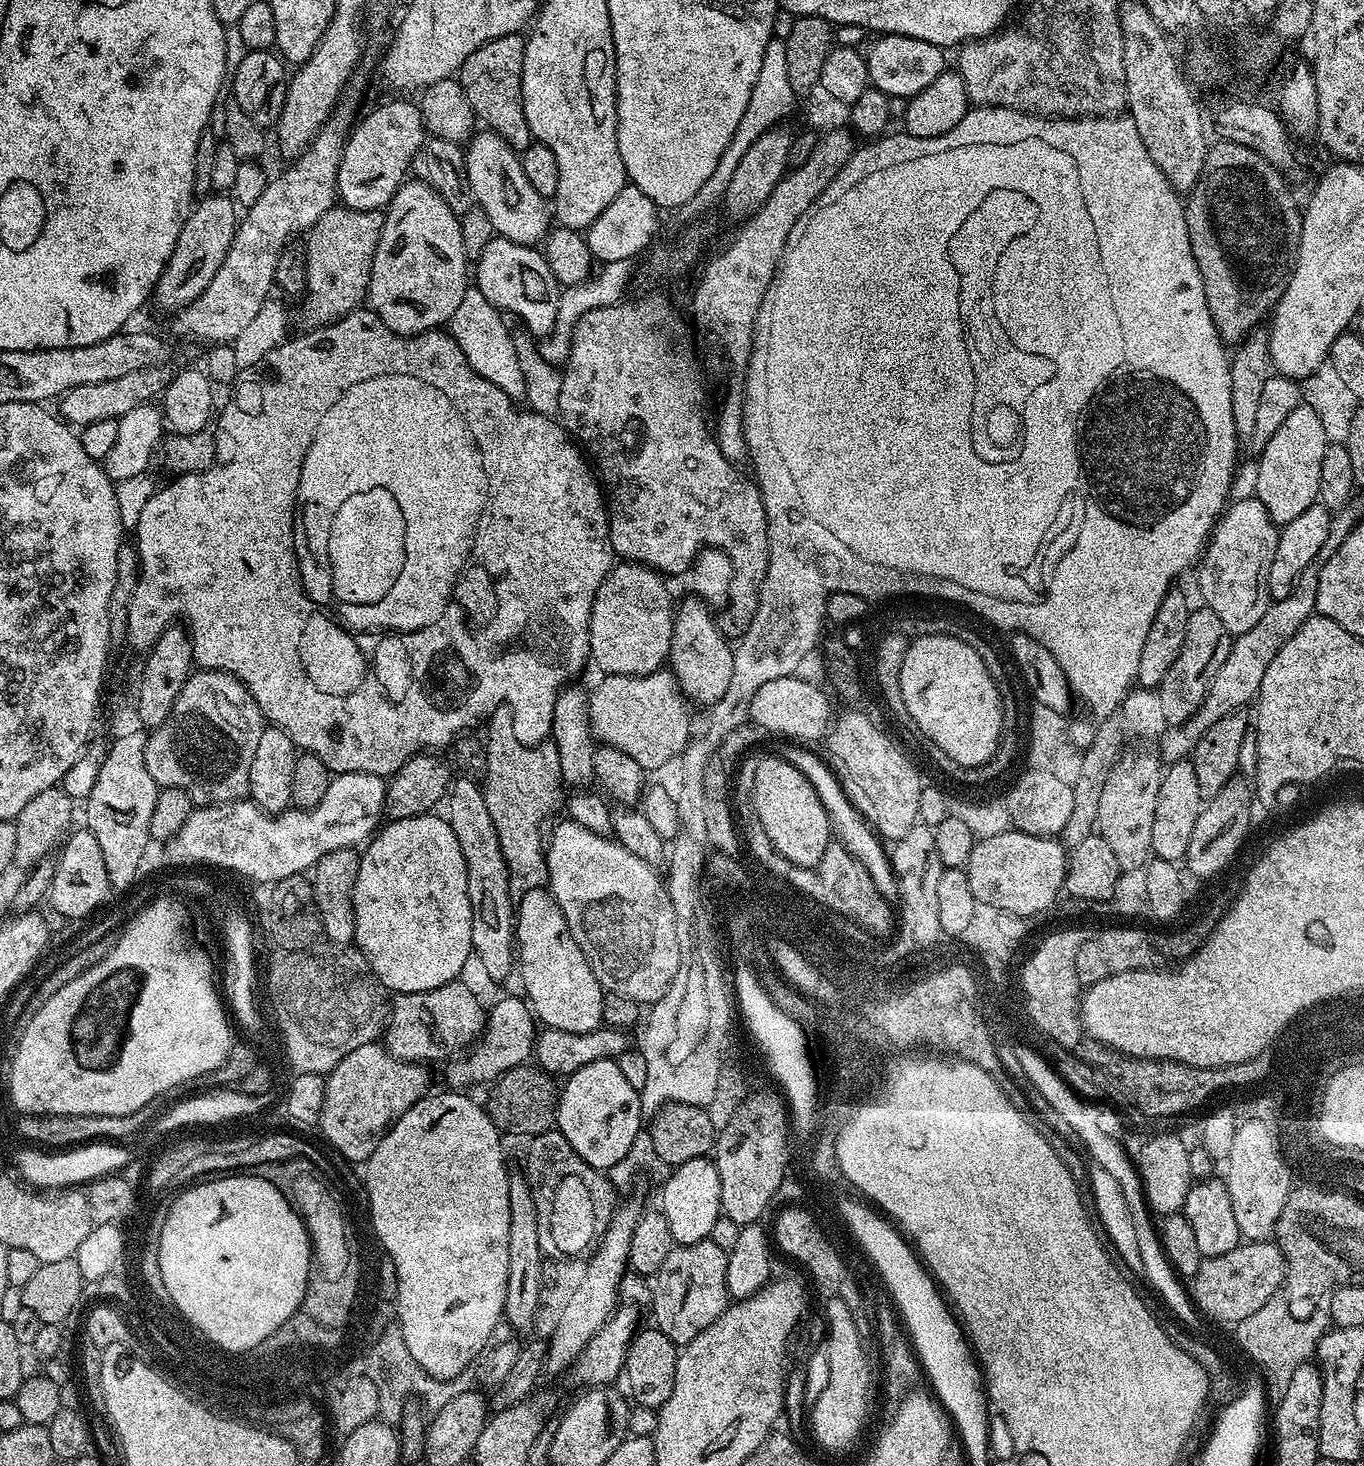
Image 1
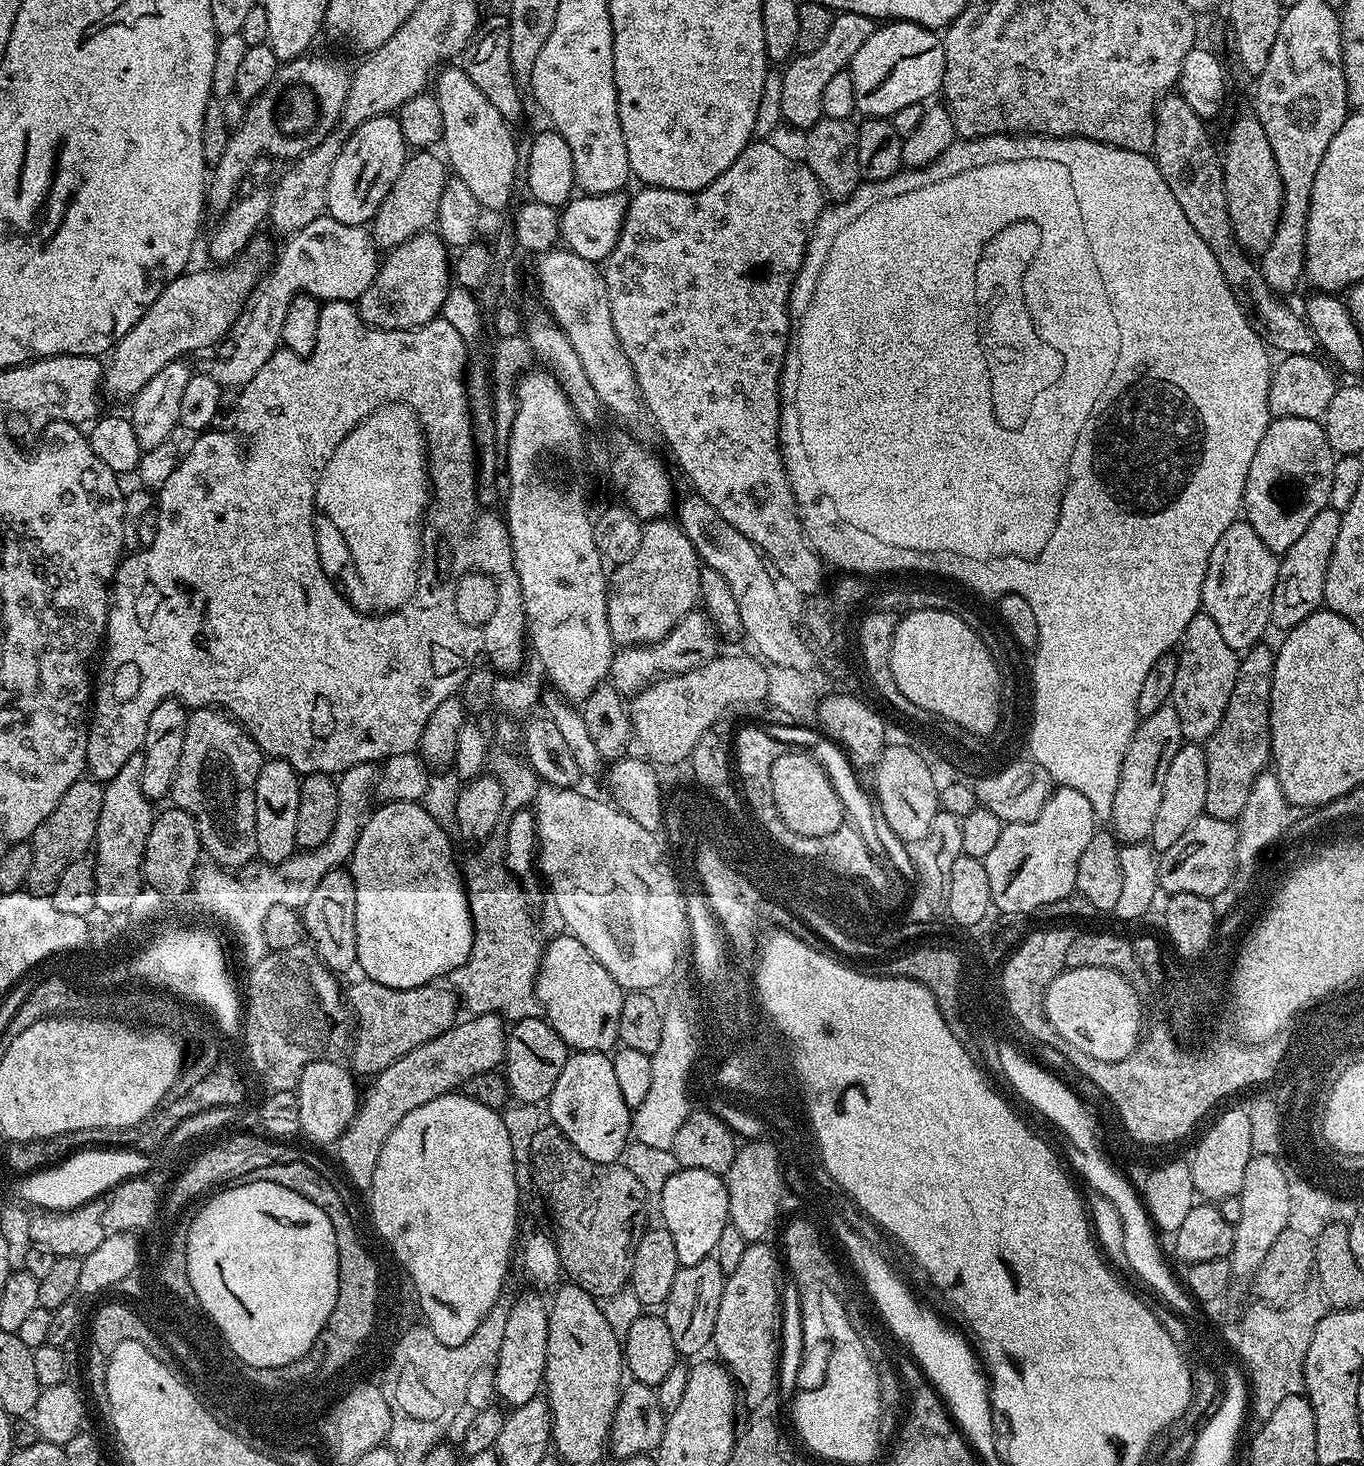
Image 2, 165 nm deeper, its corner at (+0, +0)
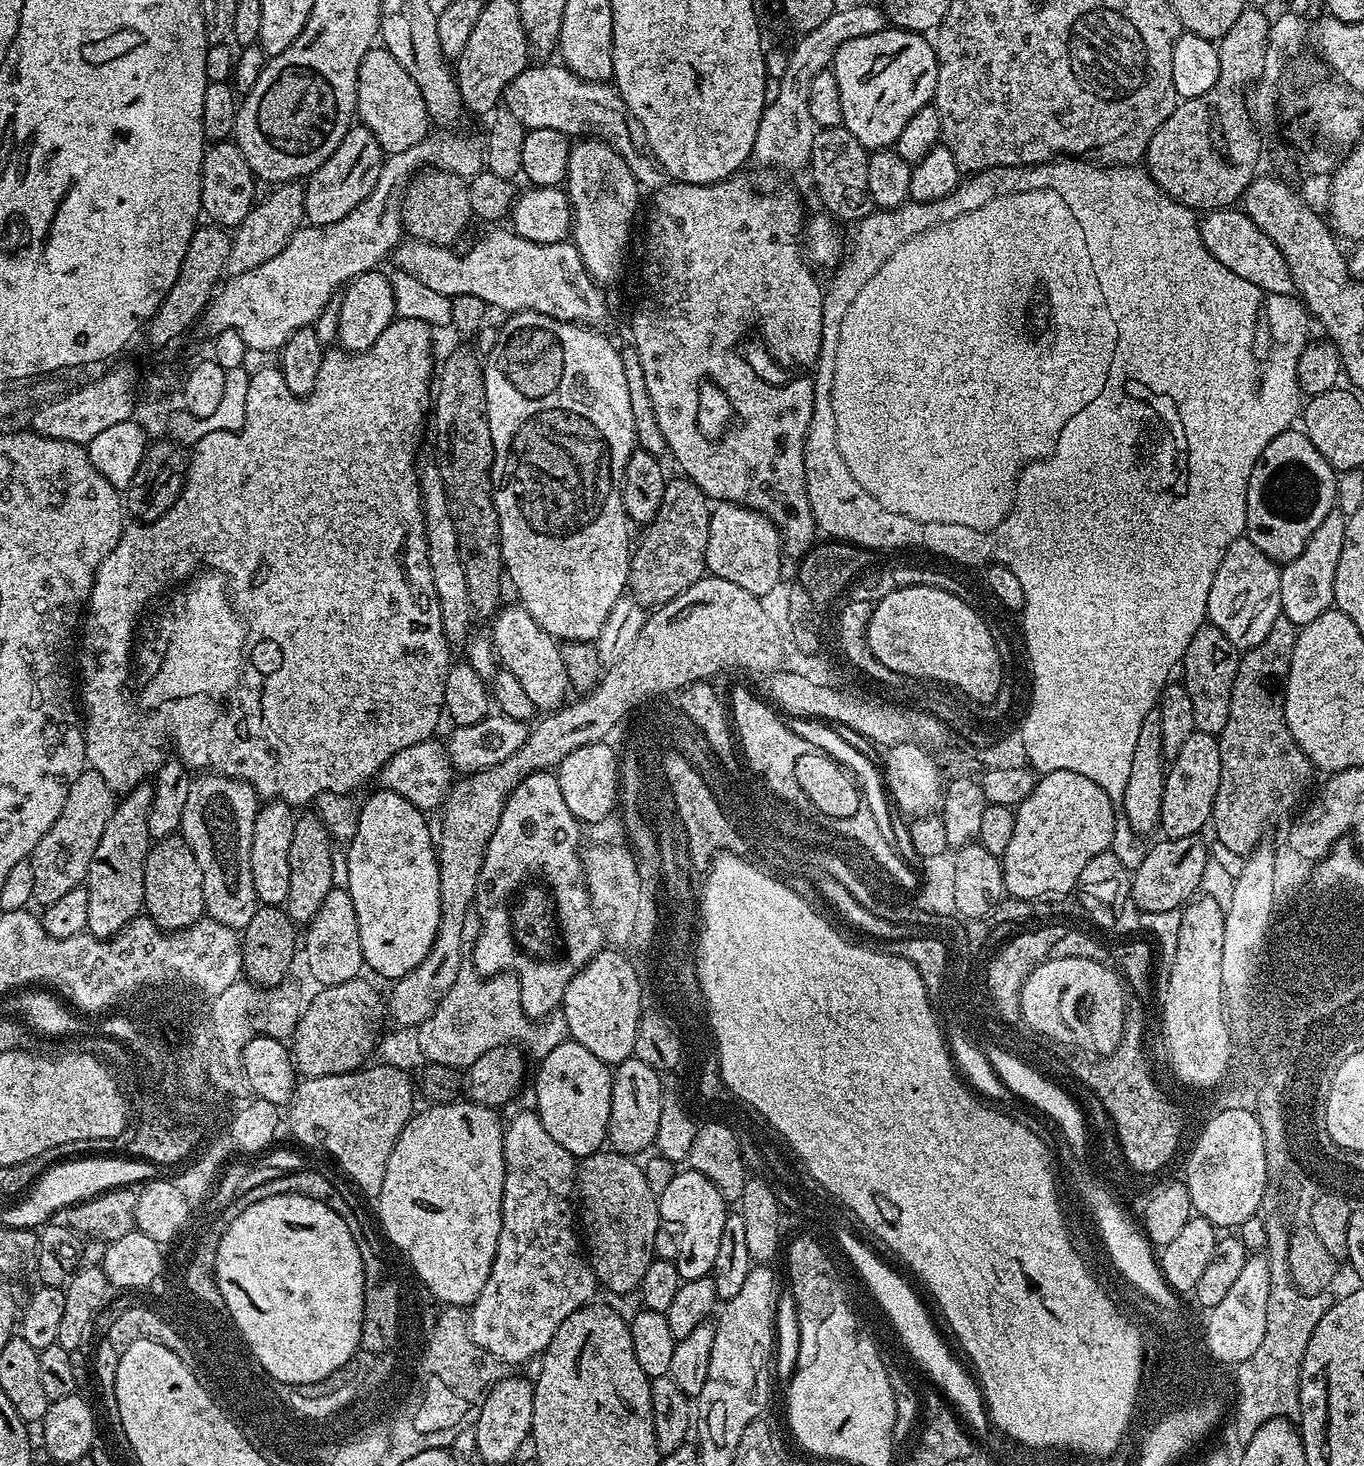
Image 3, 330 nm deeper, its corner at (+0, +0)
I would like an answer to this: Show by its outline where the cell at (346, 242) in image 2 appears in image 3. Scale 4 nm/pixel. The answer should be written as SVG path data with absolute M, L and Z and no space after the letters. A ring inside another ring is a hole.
M504 228L486 233L465 256L459 256L455 252L457 249L452 246L408 238L397 244L390 260L396 263L399 271L420 279L437 294L471 298L485 306L493 304L501 308L504 314L537 312L559 320L600 326L608 316L605 289L588 273L576 245L571 242L530 242Z

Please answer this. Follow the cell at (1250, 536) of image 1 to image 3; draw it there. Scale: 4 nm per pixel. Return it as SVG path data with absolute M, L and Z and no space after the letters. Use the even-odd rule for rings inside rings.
M1246 538L1230 542L1230 546L1226 546L1226 554L1222 554L1222 562L1218 562L1214 582L1210 582L1207 619L1218 630L1222 630L1222 634L1226 634L1226 638L1230 638L1230 642L1236 649L1247 650L1258 646L1258 642L1262 642L1262 638L1266 638L1266 634L1270 634L1274 618L1281 615L1280 568L1276 561L1266 554L1262 554L1262 550L1258 550L1258 546L1254 546L1254 542L1250 542Z

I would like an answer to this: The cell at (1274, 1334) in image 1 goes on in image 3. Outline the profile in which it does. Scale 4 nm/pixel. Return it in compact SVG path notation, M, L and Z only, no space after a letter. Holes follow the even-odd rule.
M1280 1271L1273 1275L1270 1282L1270 1302L1266 1302L1266 1310L1269 1314L1276 1314L1276 1311L1284 1306L1285 1314L1280 1314L1277 1318L1276 1315L1270 1316L1266 1320L1269 1326L1268 1337L1264 1340L1263 1348L1256 1352L1252 1360L1248 1360L1245 1375L1250 1381L1250 1392L1241 1396L1240 1406L1234 1410L1236 1440L1240 1446L1248 1444L1250 1438L1258 1434L1258 1426L1262 1426L1268 1420L1287 1417L1299 1409L1300 1367L1306 1354L1306 1342L1310 1342L1314 1326L1318 1326L1322 1314L1326 1314L1326 1310L1333 1302L1333 1297L1327 1291L1320 1292L1316 1296L1304 1295L1289 1281L1289 1273Z

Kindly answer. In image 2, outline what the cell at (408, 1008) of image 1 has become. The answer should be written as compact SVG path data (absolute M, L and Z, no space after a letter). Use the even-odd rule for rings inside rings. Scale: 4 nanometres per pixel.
M367 978L347 989L346 1000L358 1027L354 1044L364 1056L377 1060L380 1068L398 1062L410 1050L418 1050L426 1042L438 1038L457 1023L458 997L451 987L425 986L423 988L391 988Z

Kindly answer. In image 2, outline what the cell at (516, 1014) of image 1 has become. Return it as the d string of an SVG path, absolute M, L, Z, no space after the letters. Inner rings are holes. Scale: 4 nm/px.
M491 1012L467 1019L461 1019L438 1038L418 1046L418 1050L410 1050L410 1054L398 1058L398 1062L380 1068L376 1081L363 1089L360 1107L354 1114L353 1130L345 1136L343 1145L344 1161L360 1184L368 1184L369 1176L374 1175L380 1147L410 1110L418 1110L418 1106L426 1106L426 1102L434 1098L463 1089L474 1074L491 1072L503 1065L508 1041L505 1017Z

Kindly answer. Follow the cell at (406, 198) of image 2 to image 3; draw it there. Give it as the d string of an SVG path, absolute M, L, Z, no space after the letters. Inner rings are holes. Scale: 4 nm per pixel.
M435 166L413 176L404 196L404 230L411 239L452 246L473 220L468 180L465 177Z

